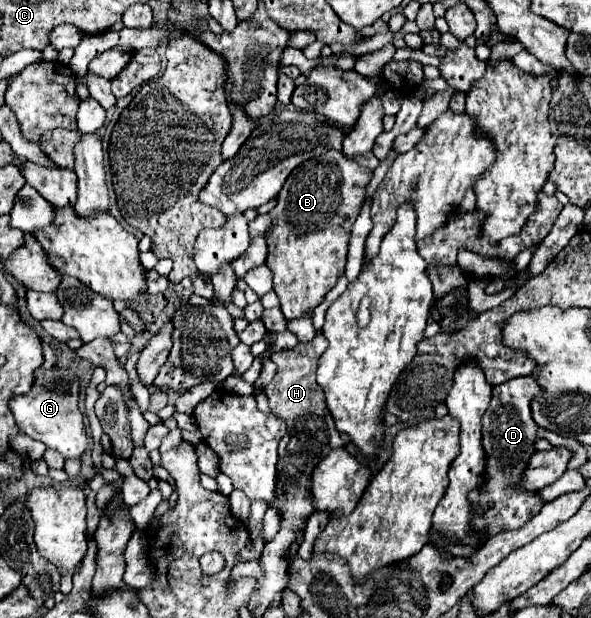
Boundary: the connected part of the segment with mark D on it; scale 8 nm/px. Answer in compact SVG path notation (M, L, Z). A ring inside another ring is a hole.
M532 375L516 377L502 385L494 387L492 401L488 413L484 415L484 447L488 453L488 489L484 489L484 497L480 497L480 505L484 505L484 525L488 525L488 535L496 535L506 529L518 529L526 521L530 521L542 507L542 501L536 493L516 493L510 485L518 483L528 457L534 453L536 439L536 423L532 419L532 397L540 395L542 389Z

